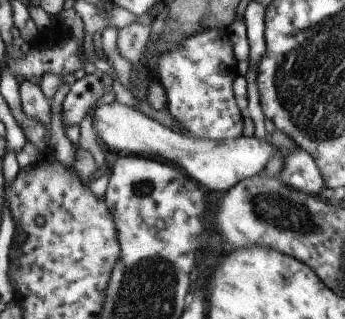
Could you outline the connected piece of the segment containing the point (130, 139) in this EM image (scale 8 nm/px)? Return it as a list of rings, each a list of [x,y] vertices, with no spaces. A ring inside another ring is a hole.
[[[116,101],[104,105],[99,105],[93,110],[93,123],[99,132],[99,138],[102,139],[105,148],[117,152],[120,155],[142,155],[157,156],[161,159],[170,160],[174,164],[184,168],[186,174],[192,177],[192,180],[203,184],[209,188],[210,192],[227,192],[235,187],[240,181],[260,175],[262,168],[268,164],[272,157],[279,156],[277,149],[272,145],[270,138],[266,141],[255,137],[240,136],[235,139],[207,139],[184,135],[176,132],[173,128],[158,122],[156,119],[145,115],[142,111],[134,110],[130,106],[120,104]]]

